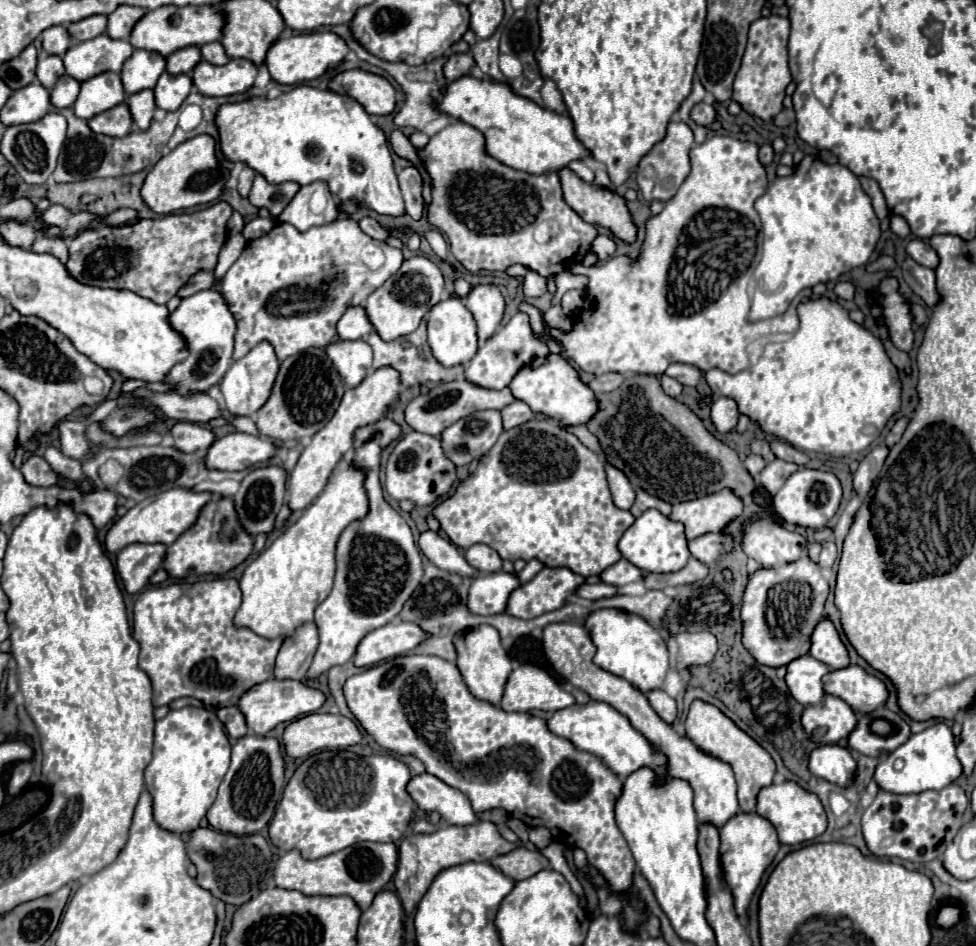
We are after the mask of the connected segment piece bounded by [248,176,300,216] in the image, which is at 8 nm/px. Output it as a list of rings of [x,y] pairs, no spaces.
[[[256,176],[248,200],[256,208],[266,208],[272,216],[280,216],[280,212],[290,204],[294,194],[298,192],[300,184],[284,182],[284,184],[268,184],[262,176]]]

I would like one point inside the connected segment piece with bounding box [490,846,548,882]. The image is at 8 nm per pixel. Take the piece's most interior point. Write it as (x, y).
(521, 863)

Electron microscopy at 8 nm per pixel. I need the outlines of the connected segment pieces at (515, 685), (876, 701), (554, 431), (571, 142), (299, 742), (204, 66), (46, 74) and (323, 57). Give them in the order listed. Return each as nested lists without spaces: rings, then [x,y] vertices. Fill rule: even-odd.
[[[524,664],[508,676],[500,708],[506,712],[556,712],[572,704],[574,696],[564,692],[546,670]]]
[[[856,664],[828,672],[828,676],[824,676],[824,692],[842,698],[860,714],[872,712],[888,698],[884,682]]]
[[[530,420],[502,432],[492,450],[480,458],[474,474],[462,480],[450,496],[436,502],[432,514],[450,542],[464,550],[474,544],[488,544],[504,560],[522,558],[528,562],[536,558],[544,566],[564,566],[582,576],[598,576],[622,558],[616,544],[634,522],[630,512],[614,506],[600,456],[550,420]]]
[[[464,76],[464,80],[454,80],[444,88],[436,108],[446,116],[480,130],[484,134],[484,148],[488,156],[514,170],[530,174],[558,172],[568,166],[568,162],[588,154],[588,150],[576,140],[572,120],[568,116],[558,116],[556,112],[538,106],[534,100],[514,94],[510,86],[502,82]]]
[[[312,712],[312,716],[302,716],[300,720],[292,720],[292,724],[286,726],[284,730],[284,750],[290,758],[306,758],[310,756],[314,750],[338,750],[338,748],[346,748],[352,744],[360,742],[360,730],[356,728],[356,724],[340,714],[320,714],[320,712]]]
[[[232,58],[224,66],[200,60],[192,70],[192,82],[204,96],[230,96],[244,94],[254,84],[256,74],[256,64],[246,58]]]
[[[46,56],[42,60],[38,60],[36,66],[36,78],[40,80],[40,84],[50,90],[54,86],[54,82],[64,74],[64,64],[60,56]]]
[[[314,32],[314,34],[294,34],[290,38],[278,38],[272,42],[272,48],[266,52],[264,66],[270,72],[270,78],[280,84],[296,84],[302,80],[314,80],[326,70],[338,66],[344,60],[348,46],[342,38],[332,32]]]

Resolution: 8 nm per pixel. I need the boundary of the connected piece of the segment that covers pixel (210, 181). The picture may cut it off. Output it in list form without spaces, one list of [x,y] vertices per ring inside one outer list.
[[[200,134],[182,144],[178,144],[168,156],[162,156],[156,166],[148,172],[140,196],[144,204],[156,214],[172,214],[192,206],[208,204],[218,200],[224,182],[228,180],[228,170],[222,170],[216,160],[216,140],[212,136]]]

